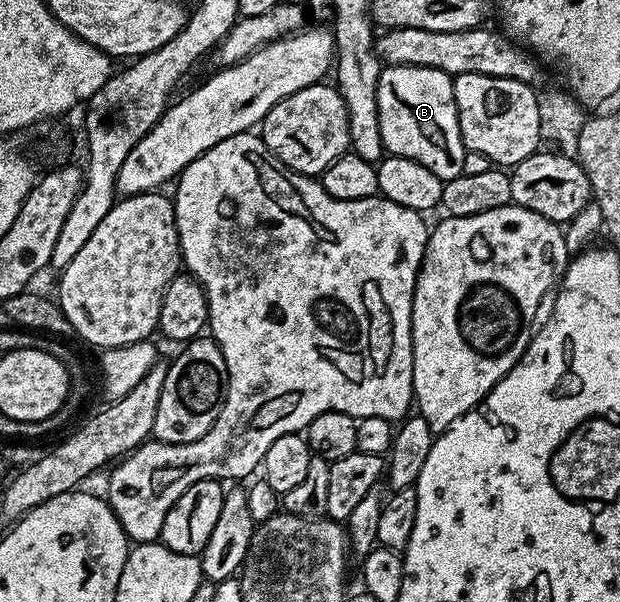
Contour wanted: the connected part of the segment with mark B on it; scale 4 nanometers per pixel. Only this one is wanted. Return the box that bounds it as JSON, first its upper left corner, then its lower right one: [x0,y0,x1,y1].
[377,64,467,183]

